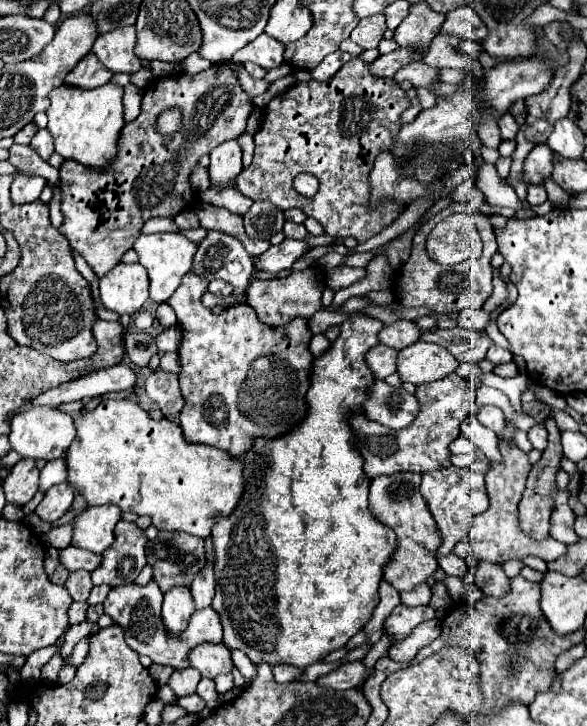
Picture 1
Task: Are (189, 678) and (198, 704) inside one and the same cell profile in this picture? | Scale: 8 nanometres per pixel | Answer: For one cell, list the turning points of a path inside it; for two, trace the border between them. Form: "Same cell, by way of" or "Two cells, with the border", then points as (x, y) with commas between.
Two cells, with the border (176, 699), (185, 696), (192, 696), (196, 693)

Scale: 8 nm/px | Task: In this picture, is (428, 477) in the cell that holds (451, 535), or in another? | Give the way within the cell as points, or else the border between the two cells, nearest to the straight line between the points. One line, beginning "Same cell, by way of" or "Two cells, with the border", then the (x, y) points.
Same cell, by way of (448, 533)

